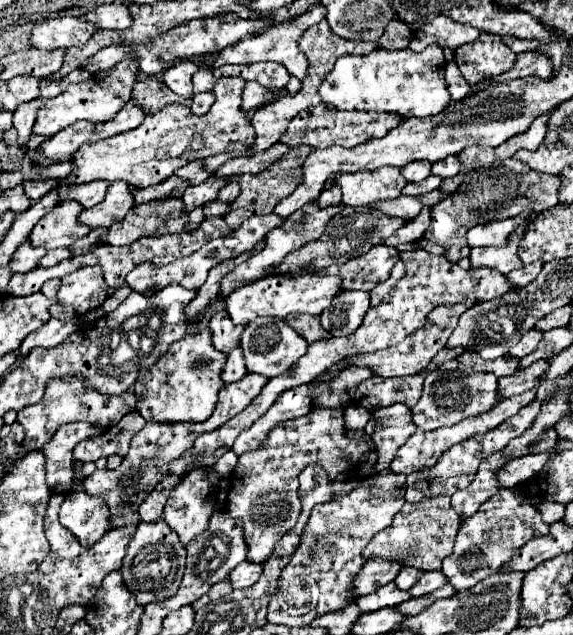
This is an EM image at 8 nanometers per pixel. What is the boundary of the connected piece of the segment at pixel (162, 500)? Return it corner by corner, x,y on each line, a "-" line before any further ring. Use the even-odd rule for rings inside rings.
167,475
165,481
163,481
163,485
159,483
159,485
149,493
149,497
147,497
147,499
141,503
141,507
139,507
141,521
145,521
145,523
155,523
155,521
159,521
159,519
163,517
163,507
165,507
165,503
167,503
173,487
177,485
177,481
179,481
179,477
175,479
173,475

